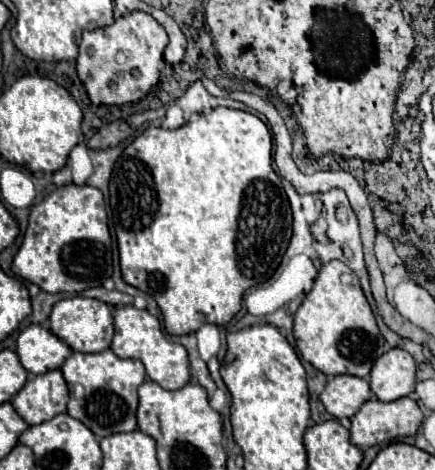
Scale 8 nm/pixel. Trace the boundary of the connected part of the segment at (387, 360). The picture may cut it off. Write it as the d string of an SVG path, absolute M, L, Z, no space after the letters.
M396 347L376 359L370 371L370 389L372 393L388 403L400 397L406 397L414 391L416 385L416 363L410 353Z

